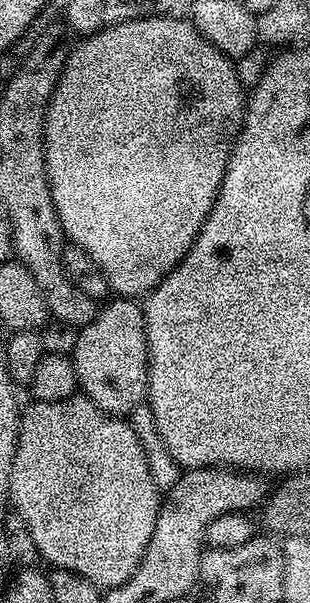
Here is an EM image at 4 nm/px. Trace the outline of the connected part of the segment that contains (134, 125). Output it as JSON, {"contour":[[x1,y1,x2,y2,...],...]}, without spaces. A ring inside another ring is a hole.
{"contour":[[154,17,151,19,123,21,122,23,110,23,95,32,94,35,84,36,84,38,74,46,72,53,67,57,67,65,55,85,55,93,51,97,49,108,45,114,45,168,47,169,47,177,49,178,51,197,55,205,55,213,61,222,61,228,65,231,66,240,68,240,72,246,83,249,89,254,91,261,95,261,95,265,99,265,99,269,103,269,103,277,107,277,110,288,112,288,114,292,117,291,116,294,121,297,148,296,153,288,158,287,158,285,179,266,182,257,189,252,191,245,195,241,195,237,203,229,203,225,215,205,217,194,223,185,223,173,227,169,227,161,233,152,233,143,236,141,237,135,241,132,241,127,245,123,247,91,241,86,234,60,230,59,228,55,224,55,219,49,215,49,215,45,211,45,211,41,207,41,196,31,192,22,186,21,184,18,182,18,183,20,173,18,174,17]]}

